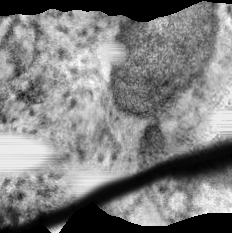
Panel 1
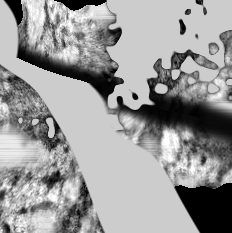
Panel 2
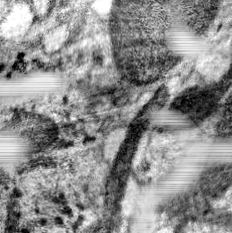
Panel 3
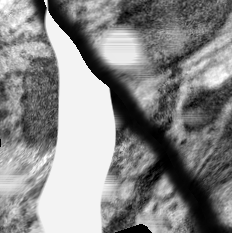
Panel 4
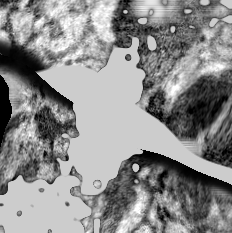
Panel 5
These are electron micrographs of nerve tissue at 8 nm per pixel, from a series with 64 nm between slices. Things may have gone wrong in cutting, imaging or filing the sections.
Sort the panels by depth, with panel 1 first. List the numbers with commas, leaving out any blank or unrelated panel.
1, 5, 3, 2, 4

